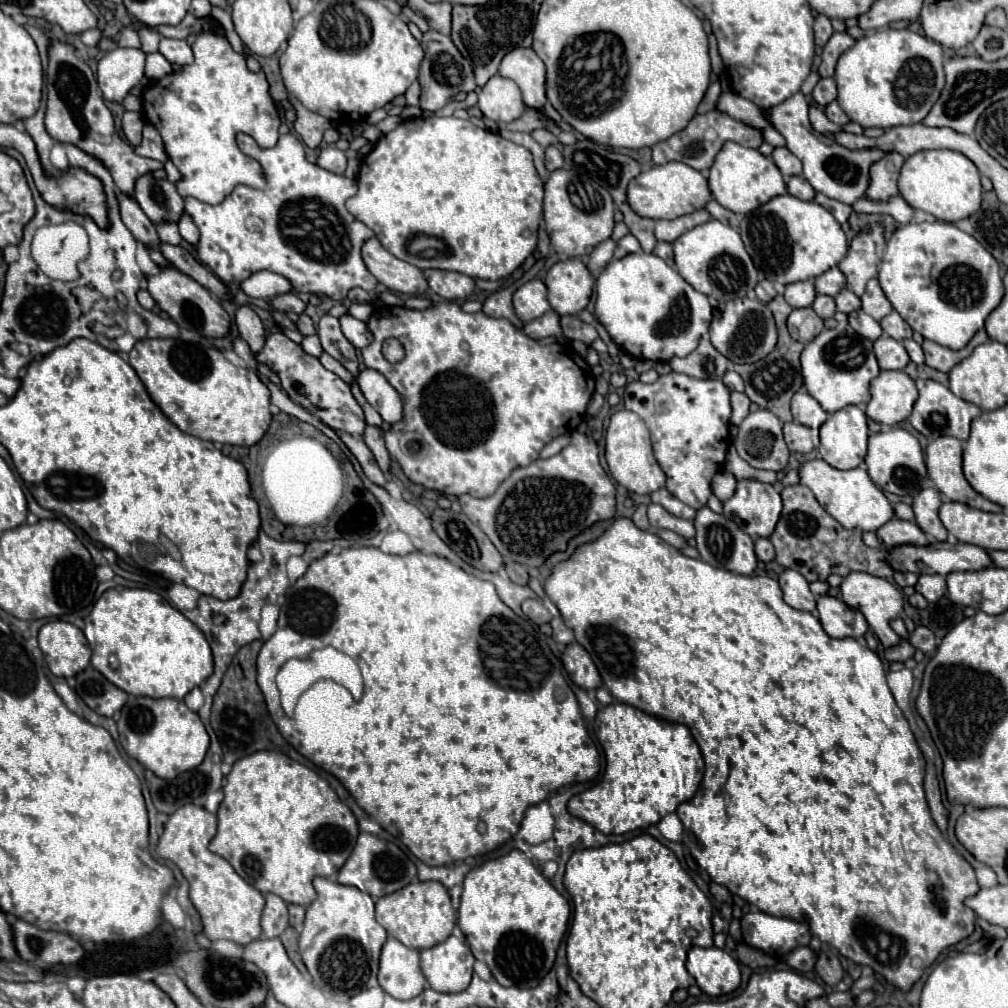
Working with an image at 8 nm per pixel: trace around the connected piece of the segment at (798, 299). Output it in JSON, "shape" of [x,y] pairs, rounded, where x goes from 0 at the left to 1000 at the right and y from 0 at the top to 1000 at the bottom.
{"shape":[[[798,278],[798,280],[788,280],[780,284],[778,290],[780,300],[786,306],[802,306],[806,304],[808,296],[810,296],[810,288],[808,288],[808,278]]]}

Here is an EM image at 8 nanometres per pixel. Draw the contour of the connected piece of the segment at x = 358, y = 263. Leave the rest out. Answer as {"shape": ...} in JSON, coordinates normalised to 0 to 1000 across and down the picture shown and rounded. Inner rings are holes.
{"shape":[[[294,133],[278,135],[272,147],[258,151],[256,161],[266,175],[266,183],[262,188],[234,185],[232,190],[214,204],[202,202],[194,196],[183,198],[185,210],[190,214],[192,222],[198,228],[196,258],[206,264],[220,280],[240,280],[256,268],[268,268],[284,274],[290,280],[292,290],[319,292],[329,298],[341,298],[345,288],[351,284],[369,290],[375,278],[365,270],[357,254],[357,246],[363,236],[371,234],[371,230],[363,222],[355,220],[355,216],[351,216],[341,204],[343,198],[355,190],[353,179],[325,171],[315,163],[308,163],[302,155],[302,145]]]}

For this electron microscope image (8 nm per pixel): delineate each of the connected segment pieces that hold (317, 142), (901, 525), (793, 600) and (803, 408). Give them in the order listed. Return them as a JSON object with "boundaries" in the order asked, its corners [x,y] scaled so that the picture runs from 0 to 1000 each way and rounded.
{"boundaries":[[[[296,99],[292,101],[294,107],[294,121],[292,121],[292,131],[300,137],[300,141],[306,147],[317,147],[319,145],[319,135],[321,129],[325,129],[329,125],[329,121],[317,113],[312,113],[308,109],[304,109]]],[[[885,514],[875,524],[871,524],[869,532],[873,542],[881,546],[893,540],[921,540],[919,530],[907,518],[899,518],[891,514]]],[[[778,565],[772,573],[774,583],[778,587],[778,597],[782,601],[788,601],[790,605],[810,607],[810,591],[804,587],[800,573],[796,573],[790,565]]],[[[792,387],[788,391],[786,411],[788,411],[788,419],[794,419],[804,425],[813,425],[817,421],[817,417],[821,415],[821,411],[815,407],[815,403],[800,387]]]]}

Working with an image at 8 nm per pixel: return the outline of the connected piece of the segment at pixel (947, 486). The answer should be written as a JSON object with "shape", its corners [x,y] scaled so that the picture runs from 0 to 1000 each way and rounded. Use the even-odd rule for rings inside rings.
{"shape":[[[933,433],[919,442],[921,472],[933,490],[944,498],[954,498],[978,508],[994,508],[994,502],[974,494],[954,470],[954,438],[944,433]]]}

